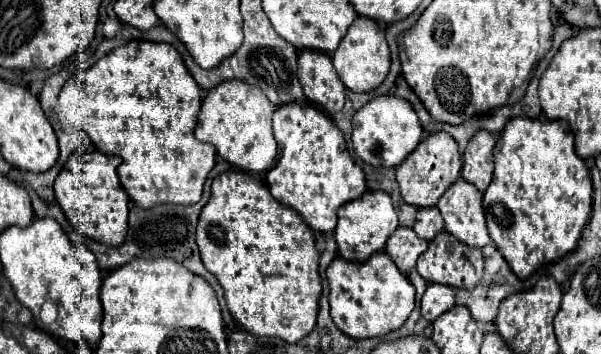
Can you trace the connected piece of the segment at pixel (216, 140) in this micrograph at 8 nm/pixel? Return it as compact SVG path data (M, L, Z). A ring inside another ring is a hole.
M236 79L222 81L202 101L194 135L204 143L212 143L220 157L224 157L230 165L244 171L264 173L272 169L278 155L276 139L272 135L274 109L276 107L268 101L268 97L264 97L264 93L254 85Z

